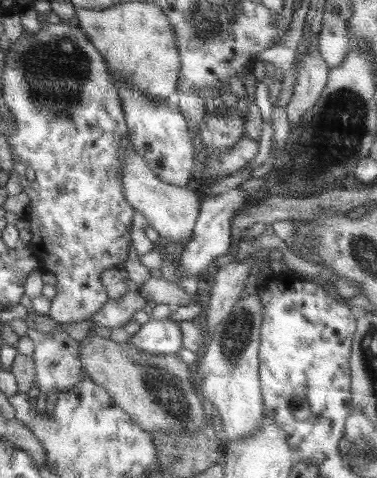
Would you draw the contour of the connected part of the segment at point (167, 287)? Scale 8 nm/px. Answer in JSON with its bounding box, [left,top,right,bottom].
[140,278,195,308]

